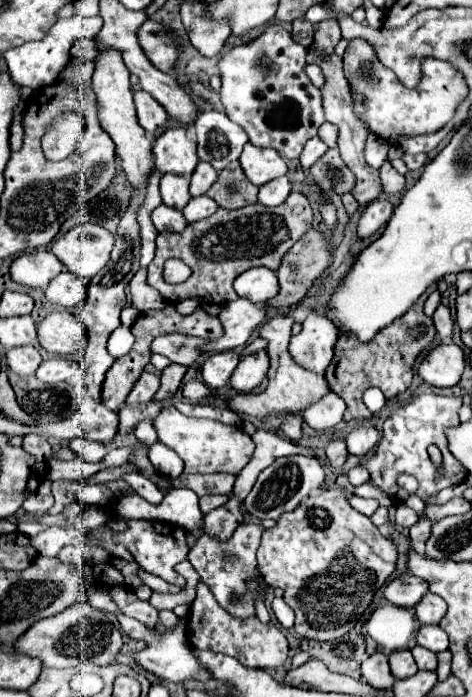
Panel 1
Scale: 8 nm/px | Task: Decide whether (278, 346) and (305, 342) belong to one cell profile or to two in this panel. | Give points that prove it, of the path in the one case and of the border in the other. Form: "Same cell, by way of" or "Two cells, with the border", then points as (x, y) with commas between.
Two cells, with the border (291, 336), (289, 350), (296, 363), (314, 373), (325, 374)

